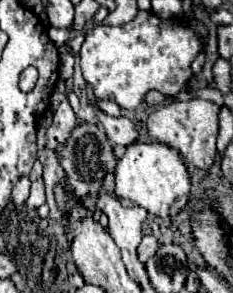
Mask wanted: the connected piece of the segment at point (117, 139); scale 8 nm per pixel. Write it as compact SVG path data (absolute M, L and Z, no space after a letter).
M99 109L94 110L94 114L96 118L100 120L100 124L104 126L110 142L116 146L116 154L118 154L118 156L124 154L122 150L124 150L128 144L134 144L134 142L138 140L138 130L134 128L134 124L132 124L128 118L124 118L124 116L112 118L112 116L104 114L104 112Z

